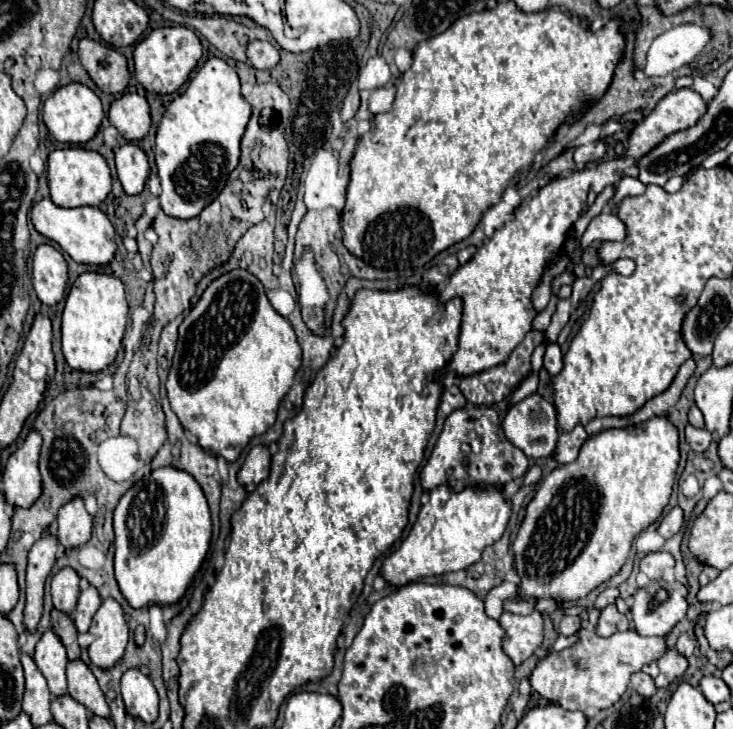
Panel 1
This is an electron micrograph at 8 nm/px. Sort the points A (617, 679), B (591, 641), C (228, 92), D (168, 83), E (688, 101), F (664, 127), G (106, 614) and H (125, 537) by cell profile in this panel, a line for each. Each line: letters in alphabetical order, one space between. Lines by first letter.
A B
C
D
E F
G
H

